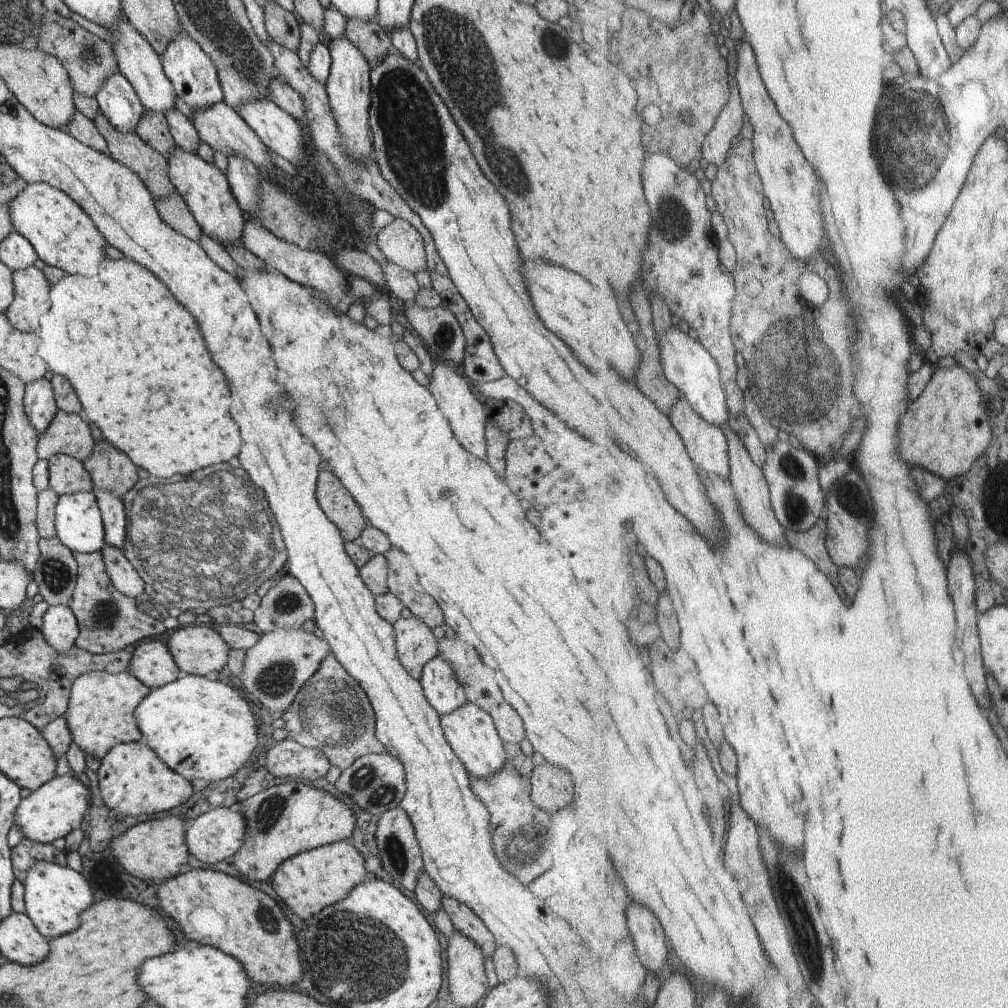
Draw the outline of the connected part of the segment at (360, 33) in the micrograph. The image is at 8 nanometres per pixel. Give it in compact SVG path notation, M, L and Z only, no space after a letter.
M376 18L368 22L347 19L345 36L364 54L364 58L372 67L380 64L394 48L390 35L386 30L382 30Z

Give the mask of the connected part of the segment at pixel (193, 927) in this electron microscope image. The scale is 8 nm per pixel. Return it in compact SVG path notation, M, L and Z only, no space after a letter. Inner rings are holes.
M186 868L176 876L168 878L164 884L159 884L156 896L160 900L160 908L180 926L182 934L188 940L214 946L224 954L232 955L232 958L236 958L242 964L253 984L273 984L283 987L290 986L302 978L302 964L300 964L294 926L278 904L278 900L266 892L256 890L222 871Z

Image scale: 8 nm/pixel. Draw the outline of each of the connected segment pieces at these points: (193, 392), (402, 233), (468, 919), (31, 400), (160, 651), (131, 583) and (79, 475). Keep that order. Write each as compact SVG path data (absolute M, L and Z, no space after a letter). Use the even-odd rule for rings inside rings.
M126 258L104 260L100 264L100 272L92 278L67 274L66 278L62 278L58 284L52 285L50 310L45 312L44 318L41 319L37 333L42 338L42 348L39 348L39 354L44 354L44 361L50 364L48 369L68 378L70 386L74 388L74 392L82 404L84 416L94 426L98 426L104 439L108 440L114 448L118 448L120 452L124 452L138 468L144 468L152 476L163 479L176 475L190 475L191 472L196 472L199 468L228 462L230 458L234 458L240 452L240 440L242 440L241 434L238 432L240 428L236 424L236 420L232 418L232 414L228 412L230 392L228 392L222 372L218 372L218 368L212 364L192 316L188 316L188 312L184 312L184 308L180 308L180 304L176 304L176 300L172 300L172 294L166 290L168 288L164 288L164 284L160 284L160 280L156 280L156 276L152 276L152 272L146 266L142 266L134 260Z
M396 216L376 238L378 248L390 263L406 268L412 274L427 267L424 238L410 221Z
M442 896L442 907L446 910L446 914L450 916L450 920L455 928L460 934L464 934L466 938L474 940L482 954L484 954L485 959L493 956L496 942L492 936L492 932L486 928L486 925L474 912L472 908L468 908L466 904L458 902L456 898L452 896Z
M40 377L25 385L24 410L30 424L41 435L59 411L50 380Z
M160 640L140 644L132 652L127 670L150 689L174 682L180 674L168 642Z
M106 544L101 550L110 582L124 596L137 599L144 594L144 581L126 558L122 549Z
M56 454L48 459L49 488L59 496L76 492L93 492L94 484L81 460L68 454Z

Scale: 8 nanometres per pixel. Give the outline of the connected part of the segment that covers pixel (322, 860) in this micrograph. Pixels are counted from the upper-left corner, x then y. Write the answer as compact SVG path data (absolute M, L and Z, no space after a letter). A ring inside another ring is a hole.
M343 840L287 858L276 869L270 882L276 890L276 898L280 898L294 914L308 922L308 918L316 916L323 908L344 900L355 886L364 883L365 864L366 860L350 840Z

